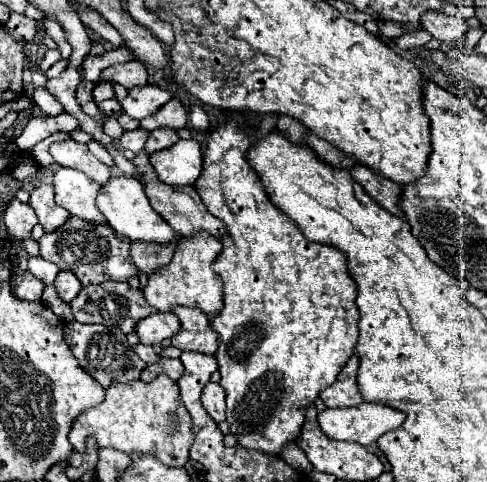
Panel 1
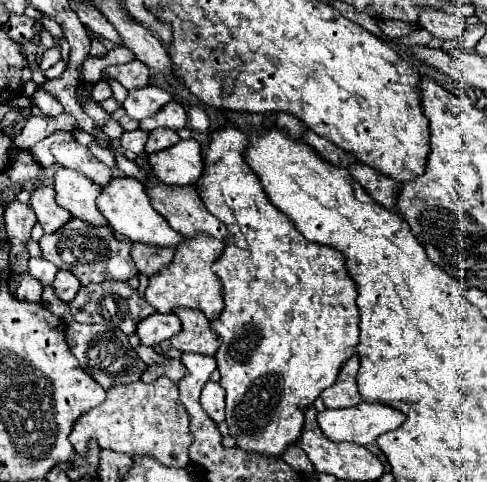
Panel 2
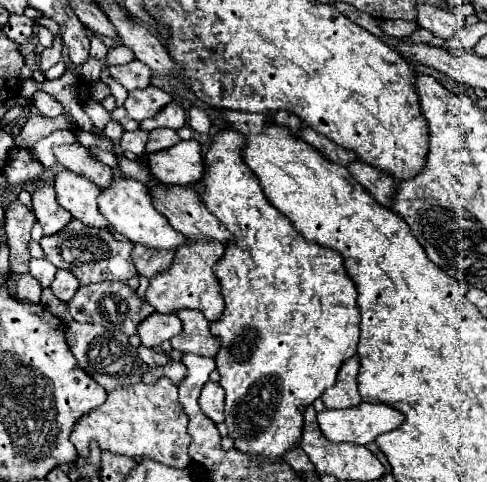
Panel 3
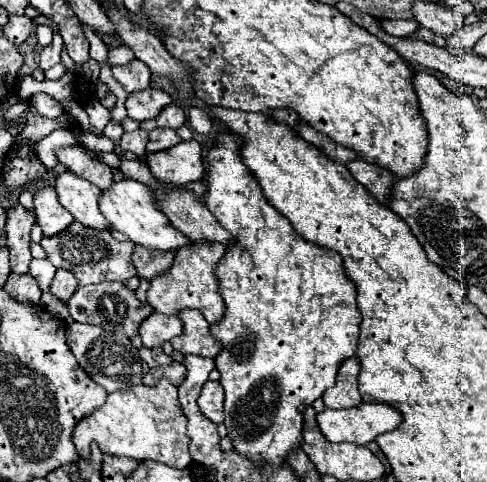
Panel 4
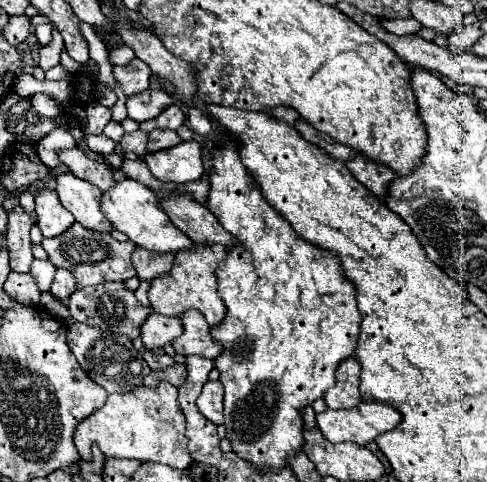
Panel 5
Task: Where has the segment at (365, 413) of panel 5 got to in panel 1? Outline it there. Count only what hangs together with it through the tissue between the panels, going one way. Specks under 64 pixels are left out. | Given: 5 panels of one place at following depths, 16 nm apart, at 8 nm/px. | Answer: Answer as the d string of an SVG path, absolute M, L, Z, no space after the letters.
M362 402L352 408L326 408L318 414L320 428L330 440L348 440L362 446L396 430L404 418L404 412L376 402Z

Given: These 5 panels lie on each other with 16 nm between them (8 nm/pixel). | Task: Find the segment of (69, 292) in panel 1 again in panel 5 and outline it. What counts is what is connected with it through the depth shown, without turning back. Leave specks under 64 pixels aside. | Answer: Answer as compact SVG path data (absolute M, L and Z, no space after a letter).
M58 268L50 292L52 292L58 300L66 300L66 298L70 298L70 294L74 292L74 288L76 288L76 280L74 280L74 276L72 276L68 270Z

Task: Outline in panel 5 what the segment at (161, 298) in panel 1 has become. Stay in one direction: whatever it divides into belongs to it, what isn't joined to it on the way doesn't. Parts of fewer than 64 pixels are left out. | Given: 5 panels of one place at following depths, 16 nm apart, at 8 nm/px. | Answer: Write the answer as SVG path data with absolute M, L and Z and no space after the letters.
M216 244L214 248L196 246L194 250L184 250L176 254L174 268L168 276L160 276L150 284L148 300L154 312L180 318L186 310L200 310L210 326L218 326L226 316L226 306L216 290L216 268L226 260L226 248Z

